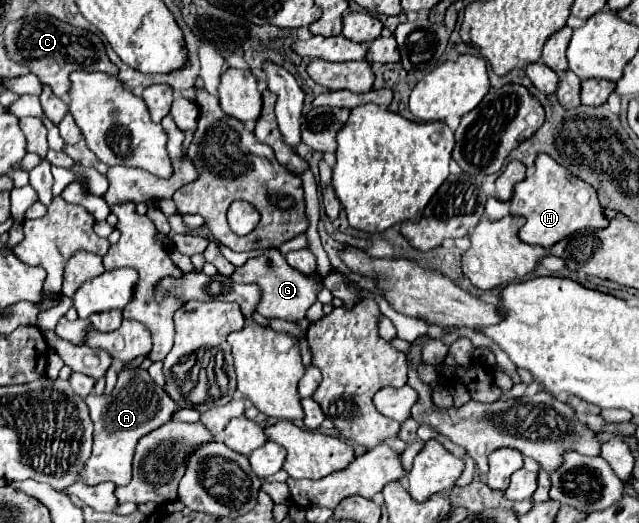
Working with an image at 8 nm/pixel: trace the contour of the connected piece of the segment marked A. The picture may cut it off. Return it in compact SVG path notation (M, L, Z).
M128 365L118 371L118 383L110 397L90 393L84 401L90 407L90 417L94 421L94 449L82 471L82 481L88 485L102 481L128 485L132 481L132 455L138 439L164 425L176 411L176 403L152 381L148 371L140 367L130 369Z

